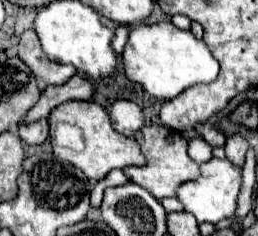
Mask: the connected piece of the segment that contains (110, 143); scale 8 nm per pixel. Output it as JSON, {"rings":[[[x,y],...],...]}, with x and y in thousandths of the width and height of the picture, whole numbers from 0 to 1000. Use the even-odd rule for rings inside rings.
{"rings":[[[260,432],[221,449],[190,517],[190,593],[205,619],[205,653],[229,678],[252,678],[306,712],[345,763],[391,763],[407,754],[438,712],[492,712],[492,703],[539,703],[554,695],[562,661],[523,610],[516,585],[492,585],[430,542],[422,483],[399,449],[368,432]]]}

